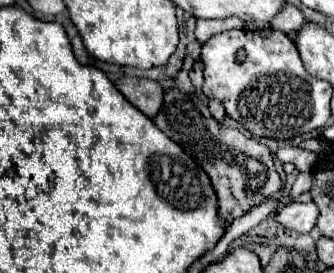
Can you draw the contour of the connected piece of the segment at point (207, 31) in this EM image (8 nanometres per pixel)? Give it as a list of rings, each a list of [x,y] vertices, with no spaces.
[[[235,16],[223,18],[223,20],[197,20],[195,36],[197,36],[199,42],[207,42],[213,34],[233,30],[233,28],[245,28],[245,20],[235,18]]]

